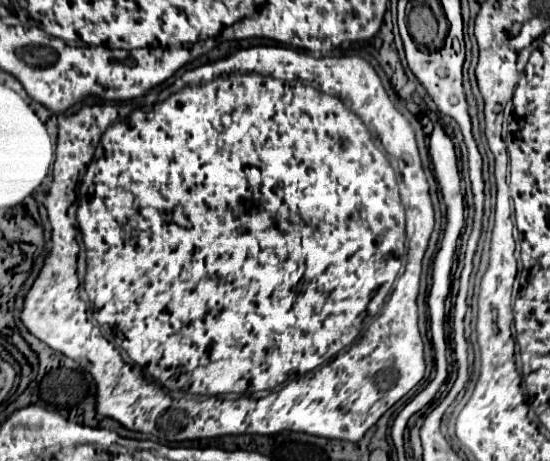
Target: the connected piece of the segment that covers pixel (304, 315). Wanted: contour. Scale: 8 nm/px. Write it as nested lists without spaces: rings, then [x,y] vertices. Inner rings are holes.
[[[280,46],[250,47],[238,50],[225,59],[206,63],[200,67],[186,71],[171,87],[169,87],[169,91],[170,90],[172,92],[181,90],[181,92],[177,92],[177,94],[173,94],[173,96],[167,98],[167,100],[171,100],[171,110],[165,110],[165,112],[159,110],[159,108],[163,108],[163,104],[167,104],[167,100],[161,102],[161,104],[151,106],[151,110],[147,110],[147,112],[143,112],[143,110],[131,112],[131,106],[129,106],[129,104],[93,104],[93,106],[85,104],[85,106],[81,106],[79,112],[76,112],[79,108],[73,108],[73,113],[75,114],[71,114],[71,116],[69,116],[69,114],[59,116],[57,162],[55,162],[55,166],[53,166],[53,186],[51,186],[49,196],[47,196],[47,200],[45,200],[45,206],[47,206],[47,212],[49,212],[49,218],[51,218],[51,226],[53,226],[51,254],[47,256],[45,266],[43,266],[39,278],[35,280],[35,284],[31,286],[31,290],[29,290],[27,296],[25,296],[25,306],[23,306],[23,310],[21,310],[21,320],[23,320],[23,324],[27,326],[27,330],[29,330],[31,334],[35,334],[35,336],[37,336],[39,340],[43,340],[47,346],[51,346],[53,350],[65,354],[67,358],[71,358],[71,360],[79,362],[83,368],[87,368],[87,370],[91,372],[91,376],[95,378],[95,382],[97,382],[97,412],[103,414],[103,416],[109,416],[109,418],[113,418],[113,420],[117,420],[117,422],[121,422],[121,424],[123,424],[125,428],[129,428],[129,430],[137,430],[137,432],[143,432],[143,434],[153,434],[153,436],[157,436],[157,418],[159,418],[159,438],[161,438],[161,440],[167,440],[167,442],[217,438],[217,436],[227,436],[227,434],[277,434],[277,432],[283,432],[283,430],[305,432],[305,434],[323,436],[323,438],[335,438],[335,440],[351,440],[351,442],[361,440],[361,436],[363,436],[363,434],[365,434],[365,432],[367,432],[367,430],[369,430],[369,428],[371,428],[371,426],[373,426],[373,424],[375,424],[375,422],[397,402],[397,400],[401,400],[401,398],[423,378],[423,372],[425,372],[423,342],[421,342],[419,328],[417,328],[417,304],[415,304],[415,300],[417,300],[417,292],[419,292],[422,260],[425,254],[425,248],[427,248],[427,238],[429,238],[429,234],[433,231],[433,221],[438,221],[438,219],[435,219],[435,209],[430,196],[430,191],[433,189],[431,187],[432,181],[436,180],[431,169],[429,147],[423,142],[423,130],[421,130],[421,128],[415,130],[415,128],[411,126],[409,120],[401,118],[401,114],[395,110],[395,106],[391,104],[389,96],[385,94],[385,90],[383,90],[383,86],[381,86],[381,82],[379,82],[377,72],[373,70],[373,66],[371,66],[369,62],[365,62],[363,58],[359,58],[359,56],[330,55],[316,58],[314,56],[309,56],[309,54],[303,54],[303,52],[297,52],[297,50],[291,50],[291,48]],[[363,124],[367,126],[372,134],[376,135],[375,138],[381,141],[383,148],[385,148],[385,152],[383,152],[383,150],[377,146],[377,142],[369,136],[369,132],[367,132],[367,128],[363,128]],[[75,202],[77,202],[77,220],[79,220],[79,228],[81,228],[81,236],[83,236],[83,242],[85,242],[86,248],[86,273],[83,285],[81,284],[80,287],[79,276],[77,276],[77,256],[79,256],[77,236],[79,236],[79,228],[77,228],[75,224],[73,224],[73,226],[67,226],[67,222],[65,222],[65,218],[67,218],[67,208],[73,206]],[[405,224],[409,244],[407,265],[401,278],[399,278],[397,288],[393,290],[393,282],[395,282],[395,278],[397,278],[397,274],[399,274],[399,270],[401,270],[401,266],[403,266],[403,258],[405,258]],[[373,316],[377,316],[377,318],[375,318],[375,320],[371,322],[371,326],[367,326],[367,330],[361,334],[361,330],[365,328],[367,320],[373,318]],[[379,340],[385,340],[385,346],[389,346],[385,354],[377,354],[377,352],[375,352]],[[122,348],[127,352],[127,356],[129,356],[135,364],[141,364],[143,372],[149,374],[157,384],[163,384],[163,386],[167,386],[169,390],[187,390],[187,392],[193,392],[193,394],[205,394],[205,396],[209,396],[209,398],[203,398],[203,400],[173,398],[169,392],[165,392],[165,390],[159,388],[157,384],[149,382],[149,380],[145,378],[145,374],[137,370],[137,366],[125,362],[125,360],[121,358],[121,353],[123,352],[121,351]],[[255,390],[273,390],[273,392],[269,392],[267,396],[263,396],[263,398],[259,398],[259,400],[247,398],[247,396],[239,396],[239,398],[235,398],[235,400],[219,398],[219,394],[245,394],[245,392],[255,392]]]

